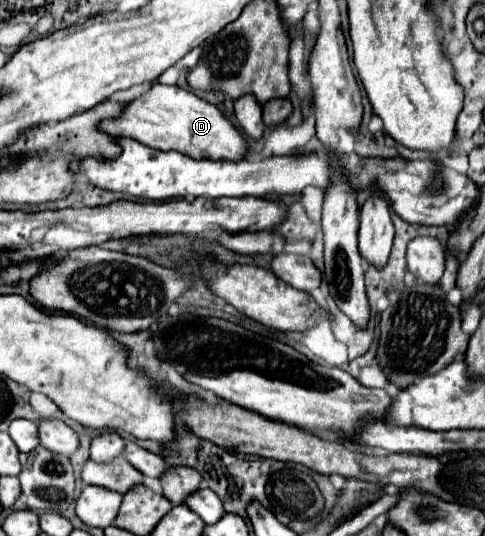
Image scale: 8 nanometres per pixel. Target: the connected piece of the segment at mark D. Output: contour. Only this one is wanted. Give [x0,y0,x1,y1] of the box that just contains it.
[100,85,248,161]

